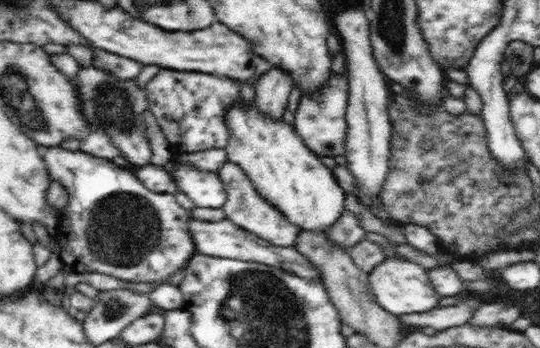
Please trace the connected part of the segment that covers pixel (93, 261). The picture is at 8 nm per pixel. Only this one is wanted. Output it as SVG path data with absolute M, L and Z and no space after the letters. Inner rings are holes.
M60 145L49 146L49 148L43 147L39 150L42 152L42 162L45 163L45 168L49 171L49 180L57 183L61 183L61 186L65 187L65 192L69 195L69 202L67 206L64 206L62 211L63 226L56 232L55 238L57 239L57 249L60 253L60 257L64 262L64 266L74 272L99 272L99 274L107 274L107 276L113 276L117 280L124 281L126 283L149 283L157 286L165 285L169 283L171 277L177 269L185 268L189 258L197 253L191 231L189 231L189 210L181 207L172 193L167 192L153 192L152 189L147 188L135 175L130 168L117 167L113 161L93 156L87 152L81 150L65 149Z

